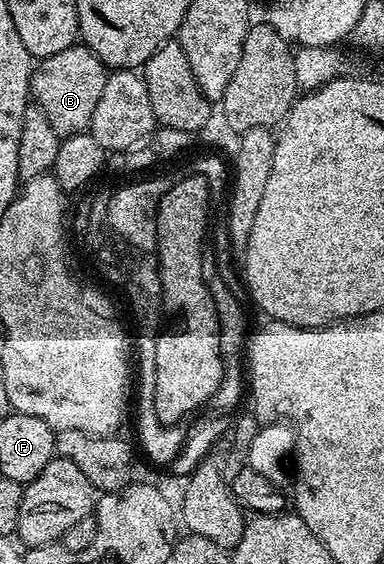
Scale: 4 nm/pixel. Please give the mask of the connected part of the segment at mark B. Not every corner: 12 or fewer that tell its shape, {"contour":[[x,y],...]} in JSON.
{"contour":[[83,43],[33,67],[30,96],[62,138],[91,125],[109,73]]}

